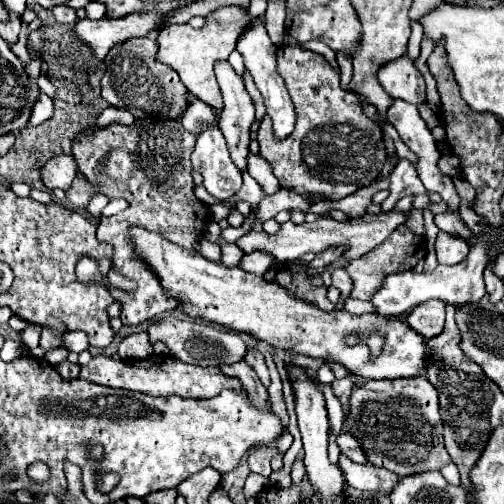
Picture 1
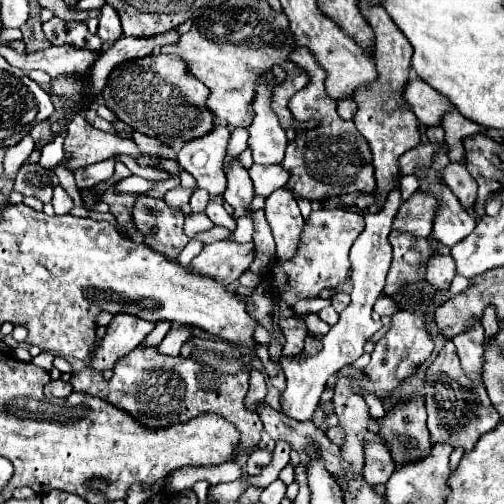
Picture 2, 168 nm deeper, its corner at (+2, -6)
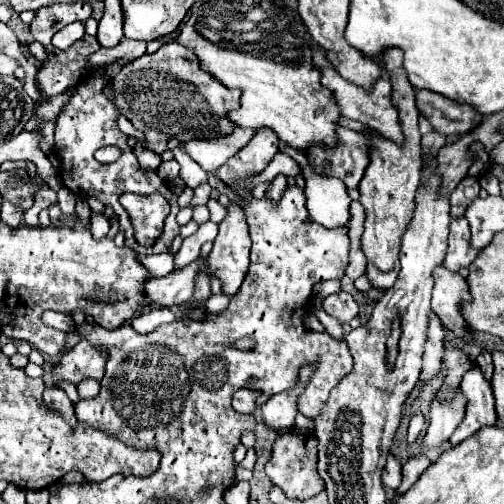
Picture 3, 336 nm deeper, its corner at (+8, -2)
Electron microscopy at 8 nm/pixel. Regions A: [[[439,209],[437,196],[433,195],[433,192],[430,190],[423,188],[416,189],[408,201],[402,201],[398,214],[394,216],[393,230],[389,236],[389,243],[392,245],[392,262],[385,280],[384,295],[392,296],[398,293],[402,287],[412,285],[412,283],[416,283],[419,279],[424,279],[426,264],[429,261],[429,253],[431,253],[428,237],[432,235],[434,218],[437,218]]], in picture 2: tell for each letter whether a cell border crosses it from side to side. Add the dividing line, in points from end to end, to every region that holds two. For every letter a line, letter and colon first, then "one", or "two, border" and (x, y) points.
A: two, border (393, 229), (409, 231), (427, 238)

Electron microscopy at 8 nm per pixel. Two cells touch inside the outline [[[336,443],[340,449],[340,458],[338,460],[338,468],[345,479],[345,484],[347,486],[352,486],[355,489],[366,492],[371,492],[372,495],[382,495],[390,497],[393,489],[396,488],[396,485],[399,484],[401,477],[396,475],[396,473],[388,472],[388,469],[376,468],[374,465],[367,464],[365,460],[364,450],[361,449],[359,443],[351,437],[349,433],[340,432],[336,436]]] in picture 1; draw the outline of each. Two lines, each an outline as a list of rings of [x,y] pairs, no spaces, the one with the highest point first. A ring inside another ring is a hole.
[[[340,432],[340,434],[336,436],[336,443],[341,455],[345,455],[346,458],[356,464],[367,464],[364,450],[361,449],[359,443],[354,437],[351,437],[349,433]]]
[[[340,455],[338,468],[345,479],[347,486],[366,492],[372,495],[390,497],[393,489],[399,484],[401,477],[396,473],[388,472],[388,469],[376,468],[369,464],[356,464]]]

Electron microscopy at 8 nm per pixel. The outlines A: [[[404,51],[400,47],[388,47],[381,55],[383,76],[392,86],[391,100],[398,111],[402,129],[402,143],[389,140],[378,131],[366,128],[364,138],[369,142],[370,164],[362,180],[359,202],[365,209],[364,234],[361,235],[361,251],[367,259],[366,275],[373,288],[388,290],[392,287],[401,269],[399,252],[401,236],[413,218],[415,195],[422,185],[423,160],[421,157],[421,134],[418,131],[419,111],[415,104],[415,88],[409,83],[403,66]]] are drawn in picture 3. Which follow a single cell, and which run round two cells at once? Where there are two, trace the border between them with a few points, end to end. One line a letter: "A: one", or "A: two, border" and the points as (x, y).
A: one

